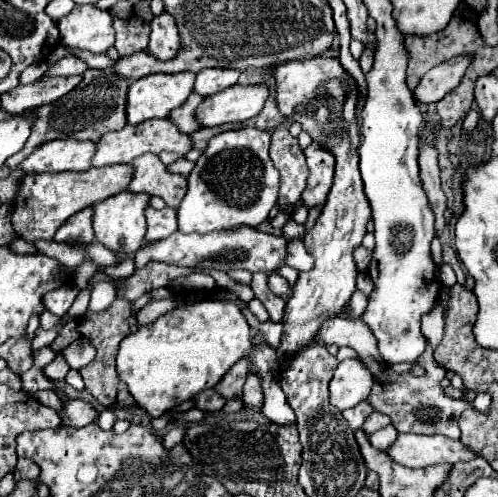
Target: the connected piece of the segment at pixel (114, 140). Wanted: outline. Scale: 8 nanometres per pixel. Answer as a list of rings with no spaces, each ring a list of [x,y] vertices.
[[[151,119],[139,125],[125,125],[121,131],[103,135],[97,141],[97,153],[93,157],[93,167],[105,167],[115,163],[131,163],[135,157],[145,153],[155,153],[165,165],[171,165],[179,157],[185,157],[193,149],[193,139],[187,133],[179,133],[175,123],[169,119]]]

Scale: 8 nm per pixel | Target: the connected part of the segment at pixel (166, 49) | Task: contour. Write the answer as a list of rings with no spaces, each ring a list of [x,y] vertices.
[[[161,13],[151,21],[151,39],[149,53],[161,61],[173,59],[179,49],[179,35],[175,27],[175,19],[169,13]]]

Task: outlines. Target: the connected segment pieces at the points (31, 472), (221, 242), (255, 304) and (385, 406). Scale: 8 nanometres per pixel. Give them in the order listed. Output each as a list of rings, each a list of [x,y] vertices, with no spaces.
[[[19,459],[13,475],[15,475],[15,481],[37,479],[37,477],[39,477],[39,467],[37,467],[33,461],[29,461],[29,459]]]
[[[239,227],[231,233],[209,233],[209,235],[183,235],[181,231],[169,235],[167,239],[145,243],[135,253],[135,265],[145,267],[149,261],[163,261],[169,265],[181,265],[181,267],[195,267],[195,269],[219,269],[219,271],[231,271],[231,269],[247,269],[251,273],[273,273],[279,267],[285,265],[287,259],[287,239],[261,233],[251,227]]]
[[[257,298],[252,299],[248,303],[248,308],[257,317],[260,322],[269,320],[269,314],[265,309],[264,305]]]
[[[427,341],[427,349],[421,355],[421,365],[425,367],[423,377],[413,377],[409,373],[395,373],[385,369],[383,377],[375,381],[373,391],[369,395],[369,403],[375,411],[381,411],[391,417],[391,425],[395,425],[401,433],[421,433],[421,435],[445,435],[451,439],[459,439],[461,431],[457,427],[457,419],[465,409],[471,409],[471,403],[465,399],[451,399],[443,393],[439,381],[445,377],[445,371],[433,359],[433,349]]]

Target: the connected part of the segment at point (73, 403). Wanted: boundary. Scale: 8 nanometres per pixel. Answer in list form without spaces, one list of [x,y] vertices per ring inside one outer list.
[[[81,399],[63,401],[63,415],[61,421],[67,427],[85,427],[97,419],[97,409]]]

